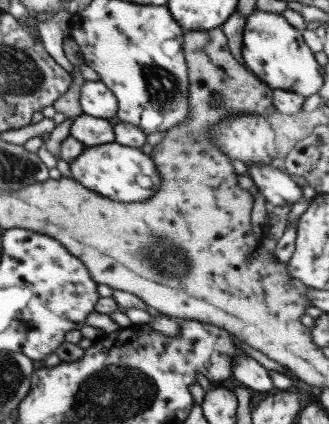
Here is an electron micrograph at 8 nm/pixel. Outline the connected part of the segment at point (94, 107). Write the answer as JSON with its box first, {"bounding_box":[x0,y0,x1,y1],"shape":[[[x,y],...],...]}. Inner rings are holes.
{"bounding_box":[80,81,117,120],"shape":[[[85,81],[80,91],[80,107],[84,114],[107,120],[117,115],[116,96],[101,81]]]}

